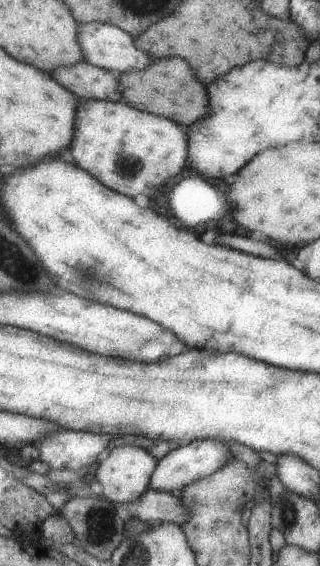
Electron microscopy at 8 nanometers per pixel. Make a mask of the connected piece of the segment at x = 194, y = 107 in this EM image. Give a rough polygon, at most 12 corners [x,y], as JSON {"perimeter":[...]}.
{"perimeter":[[182,57],[119,74],[124,102],[188,128],[211,114]]}

